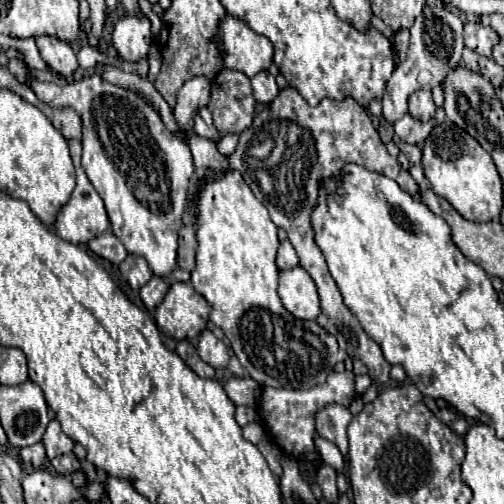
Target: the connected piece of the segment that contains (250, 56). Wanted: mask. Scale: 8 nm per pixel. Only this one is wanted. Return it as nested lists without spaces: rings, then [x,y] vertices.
[[[226,14],[218,24],[218,32],[216,32],[214,40],[216,40],[218,50],[222,54],[222,70],[238,70],[238,72],[244,72],[248,78],[252,78],[258,72],[268,70],[268,66],[272,64],[272,42],[266,36],[256,34],[240,18]]]

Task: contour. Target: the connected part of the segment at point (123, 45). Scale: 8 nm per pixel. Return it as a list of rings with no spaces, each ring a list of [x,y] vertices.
[[[144,14],[122,16],[114,24],[112,42],[122,60],[140,60],[140,56],[148,56],[148,48],[152,44],[150,20]]]

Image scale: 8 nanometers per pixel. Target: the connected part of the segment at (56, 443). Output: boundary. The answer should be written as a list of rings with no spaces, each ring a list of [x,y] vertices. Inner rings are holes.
[[[50,420],[42,442],[44,442],[44,448],[46,448],[46,456],[50,460],[56,458],[56,456],[62,456],[62,454],[70,454],[72,448],[74,448],[74,442],[62,432],[58,420]]]

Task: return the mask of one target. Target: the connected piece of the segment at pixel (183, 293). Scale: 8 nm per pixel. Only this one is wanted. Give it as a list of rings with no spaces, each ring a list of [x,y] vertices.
[[[174,282],[166,292],[164,300],[156,306],[154,320],[166,336],[172,336],[176,340],[196,340],[200,332],[206,328],[208,314],[210,314],[208,302],[198,292],[194,292],[190,282]]]

